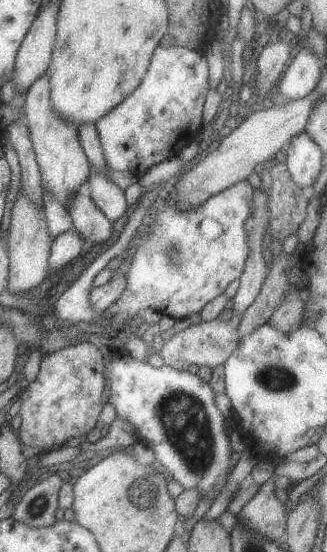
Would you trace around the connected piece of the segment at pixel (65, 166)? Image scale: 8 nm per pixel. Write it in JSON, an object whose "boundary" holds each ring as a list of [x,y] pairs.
{"boundary":[[[48,73],[36,78],[27,89],[25,103],[25,122],[30,130],[30,137],[35,149],[36,159],[41,171],[42,184],[51,191],[67,211],[67,203],[86,187],[86,181],[91,174],[91,163],[86,157],[79,140],[77,125],[62,117],[51,104],[51,77]]]}

